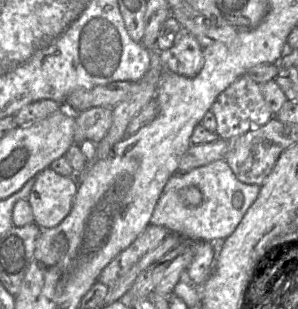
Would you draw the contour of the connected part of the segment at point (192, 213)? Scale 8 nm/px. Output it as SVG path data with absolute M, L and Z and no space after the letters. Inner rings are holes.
M224 159L216 160L184 174L178 172L174 174L163 188L150 218L150 224L163 226L169 233L179 234L183 240L207 242L225 240L237 228L259 192L259 185L239 181ZM187 186L195 186L202 192L203 201L199 206L187 207L182 203L179 191ZM236 192L243 195L243 202L239 207L234 206L232 202Z

